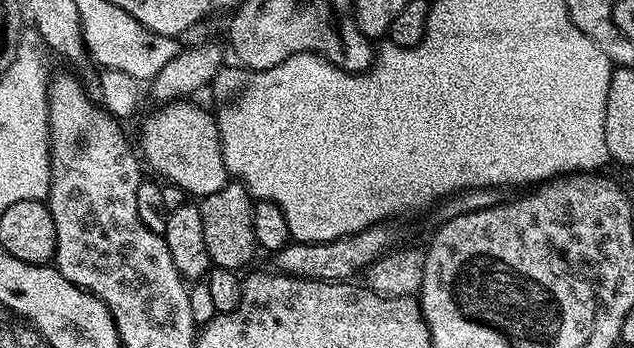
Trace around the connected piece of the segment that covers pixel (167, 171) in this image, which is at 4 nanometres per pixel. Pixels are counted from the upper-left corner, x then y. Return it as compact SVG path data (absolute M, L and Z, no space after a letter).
M181 100L156 108L140 130L138 150L143 161L147 165L149 162L165 178L165 183L182 188L185 195L192 197L193 194L193 199L199 200L227 186L230 175L222 156L217 119L213 115L211 118L194 103L192 100Z

